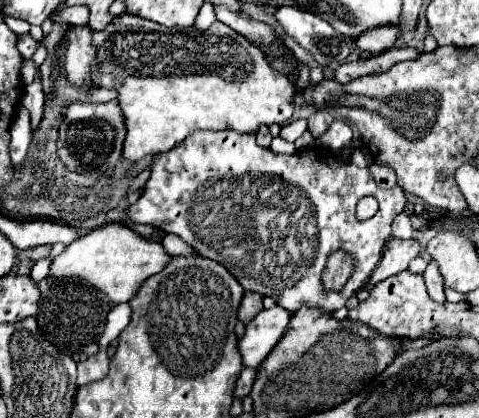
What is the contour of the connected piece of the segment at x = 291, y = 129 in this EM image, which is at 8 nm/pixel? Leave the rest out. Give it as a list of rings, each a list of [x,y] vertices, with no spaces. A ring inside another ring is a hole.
[[[300,119],[281,128],[281,136],[289,142],[295,142],[307,130],[307,121]]]

